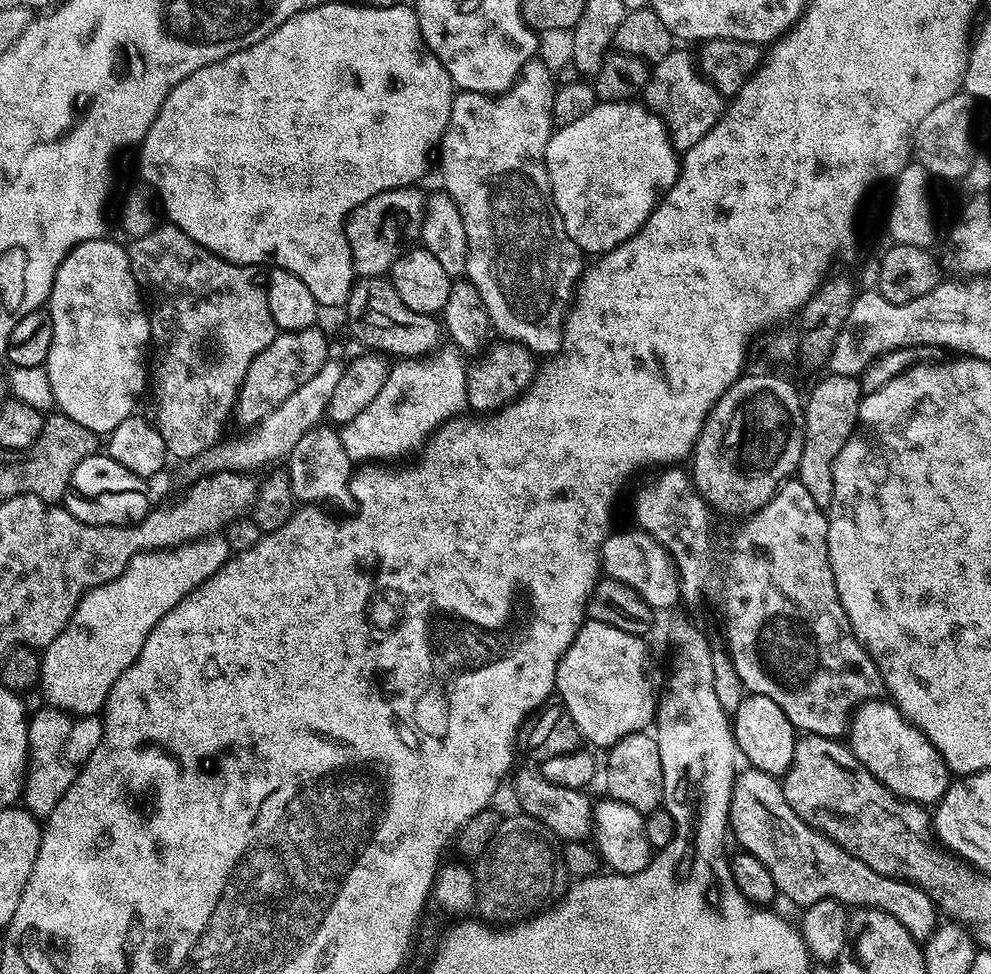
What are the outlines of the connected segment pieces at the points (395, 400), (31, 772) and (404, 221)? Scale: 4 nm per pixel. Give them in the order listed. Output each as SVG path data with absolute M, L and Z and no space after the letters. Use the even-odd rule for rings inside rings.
M440 346L427 356L404 358L388 369L386 386L378 398L348 424L339 429L342 446L353 462L388 462L391 456L415 453L447 420L468 408L466 360L455 347Z
M41 706L31 713L28 721L28 771L24 773L23 807L37 818L47 818L58 806L62 794L70 790L74 768L68 765L64 757L64 747L68 744L68 735L72 732L73 717L60 708Z
M409 186L374 194L374 198L362 202L362 206L355 208L348 216L344 233L357 277L391 273L392 263L398 259L400 253L413 247L421 239L420 227L423 225L426 196L418 189L419 187Z

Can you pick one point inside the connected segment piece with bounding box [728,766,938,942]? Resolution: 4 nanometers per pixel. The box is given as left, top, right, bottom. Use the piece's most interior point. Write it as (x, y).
(807, 867)

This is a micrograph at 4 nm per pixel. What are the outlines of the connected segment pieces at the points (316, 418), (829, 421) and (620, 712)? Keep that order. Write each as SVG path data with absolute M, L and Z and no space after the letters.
M330 358L324 363L322 370L318 370L318 374L310 378L310 382L298 386L298 390L294 390L294 394L290 394L290 398L286 398L286 402L282 402L278 410L266 414L266 418L262 418L259 424L249 427L245 436L240 436L237 440L225 439L216 447L208 449L202 457L205 473L249 474L248 472L263 464L272 466L277 463L275 460L283 461L294 450L294 446L298 446L298 438L302 438L306 430L316 427L325 419L330 394L334 394L334 386L338 386L343 373L344 364L336 361L336 358Z
M827 374L812 388L812 393L806 396L804 404L804 445L802 458L798 469L798 478L802 486L806 486L810 498L822 509L827 510L832 505L834 494L834 474L832 463L838 458L842 446L856 431L860 422L860 391L859 379L855 376L838 376Z
M585 619L578 630L572 645L556 667L556 692L560 696L559 703L568 709L568 717L576 723L581 737L601 750L607 750L622 738L635 732L643 732L656 719L658 703L658 687L648 673L652 660L648 657L645 641L634 634L626 634L626 630L618 630L614 626L606 626L606 622Z

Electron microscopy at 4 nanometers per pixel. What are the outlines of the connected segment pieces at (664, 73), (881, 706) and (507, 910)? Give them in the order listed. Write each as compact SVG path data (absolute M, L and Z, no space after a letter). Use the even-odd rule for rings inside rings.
M673 50L662 62L651 65L642 91L642 103L666 126L672 147L683 154L691 150L719 122L726 107L725 97L700 74L697 61L688 52Z
M884 698L865 700L850 717L846 743L852 753L901 800L911 800L921 806L935 805L944 797L950 783L950 773L938 750L917 728Z
M515 815L501 819L490 846L474 861L475 911L496 926L511 926L551 908L568 891L570 883L557 837L534 818Z

